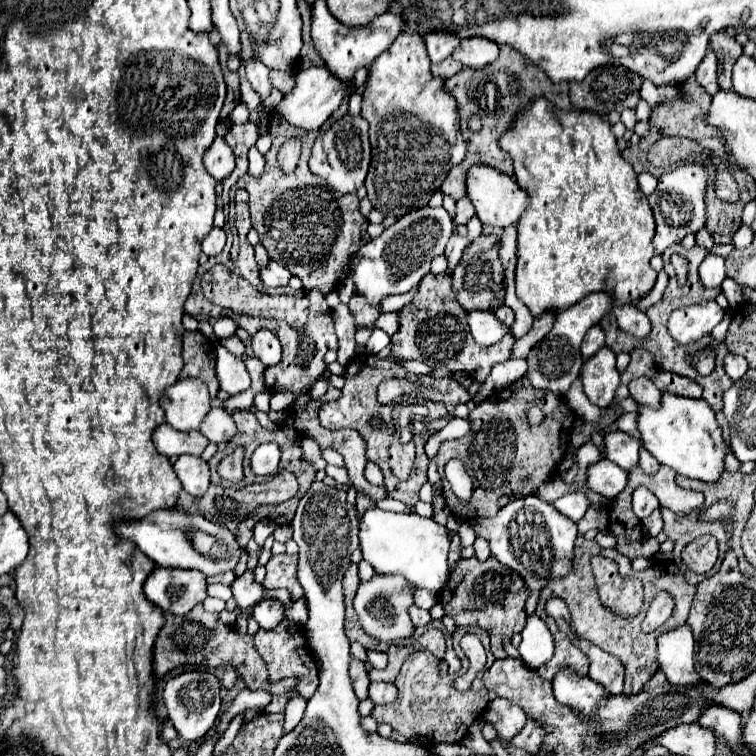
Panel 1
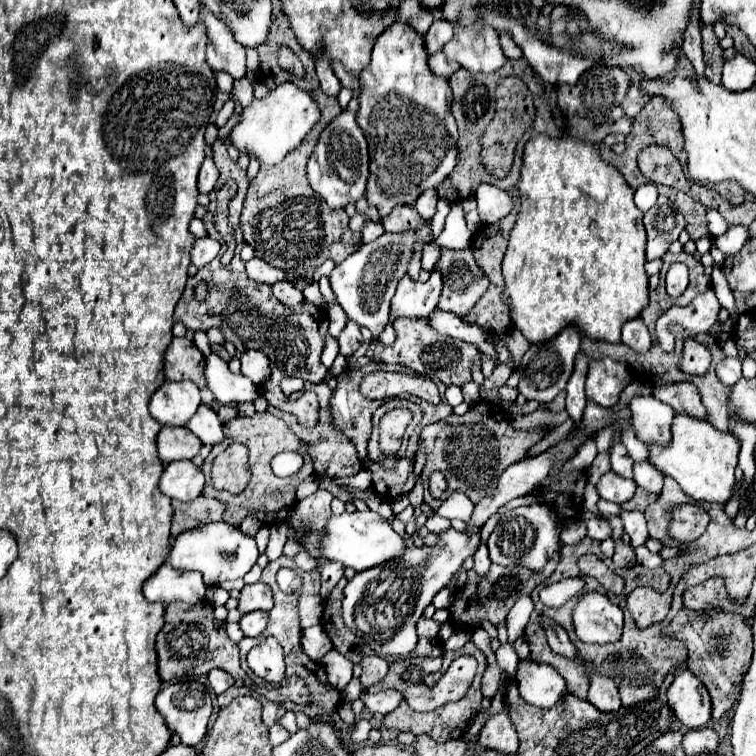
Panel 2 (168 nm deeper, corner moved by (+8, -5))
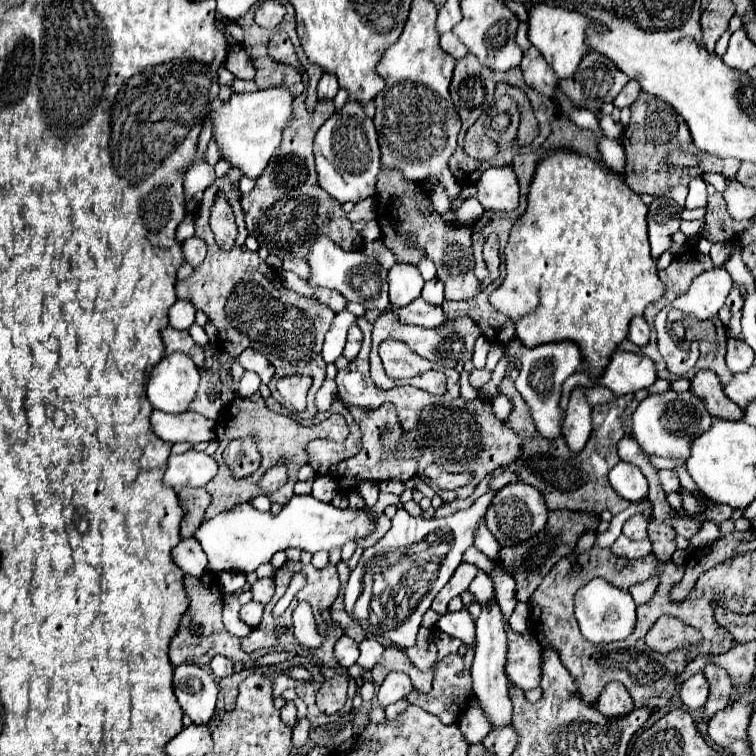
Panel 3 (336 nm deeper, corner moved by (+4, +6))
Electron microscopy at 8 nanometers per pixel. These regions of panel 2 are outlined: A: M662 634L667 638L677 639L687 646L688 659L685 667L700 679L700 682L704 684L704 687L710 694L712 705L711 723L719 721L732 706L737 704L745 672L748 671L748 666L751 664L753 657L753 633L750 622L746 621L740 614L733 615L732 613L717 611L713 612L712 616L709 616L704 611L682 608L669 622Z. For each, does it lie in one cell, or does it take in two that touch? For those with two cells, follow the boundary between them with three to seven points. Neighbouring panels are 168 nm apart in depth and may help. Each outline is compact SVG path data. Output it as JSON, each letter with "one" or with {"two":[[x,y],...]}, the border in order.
{"A":"one"}

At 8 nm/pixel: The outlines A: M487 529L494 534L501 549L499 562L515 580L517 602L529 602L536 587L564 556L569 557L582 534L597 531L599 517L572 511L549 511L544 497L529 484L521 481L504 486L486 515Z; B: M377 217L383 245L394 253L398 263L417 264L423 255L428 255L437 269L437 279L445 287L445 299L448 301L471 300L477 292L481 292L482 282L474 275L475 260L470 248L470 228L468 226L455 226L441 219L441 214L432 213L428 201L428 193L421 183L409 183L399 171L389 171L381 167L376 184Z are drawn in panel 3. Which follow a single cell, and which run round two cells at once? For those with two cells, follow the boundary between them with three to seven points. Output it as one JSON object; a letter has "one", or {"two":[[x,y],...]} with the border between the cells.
{"A":{"two":[[549,511],[546,525],[541,531],[521,543],[501,547]]},"B":"one"}

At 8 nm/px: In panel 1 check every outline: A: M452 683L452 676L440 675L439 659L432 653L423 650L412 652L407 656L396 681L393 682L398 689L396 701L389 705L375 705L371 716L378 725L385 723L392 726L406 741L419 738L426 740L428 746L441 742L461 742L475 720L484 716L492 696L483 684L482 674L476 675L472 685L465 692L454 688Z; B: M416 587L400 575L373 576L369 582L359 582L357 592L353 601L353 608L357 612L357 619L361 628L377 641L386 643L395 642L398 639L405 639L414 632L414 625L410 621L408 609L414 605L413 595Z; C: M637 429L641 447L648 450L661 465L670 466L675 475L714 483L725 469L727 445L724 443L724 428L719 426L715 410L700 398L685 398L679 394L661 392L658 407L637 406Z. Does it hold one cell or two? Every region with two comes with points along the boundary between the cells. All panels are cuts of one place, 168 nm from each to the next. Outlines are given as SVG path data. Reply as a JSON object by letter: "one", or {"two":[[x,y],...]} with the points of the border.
{"A":"one","B":"one","C":"one"}

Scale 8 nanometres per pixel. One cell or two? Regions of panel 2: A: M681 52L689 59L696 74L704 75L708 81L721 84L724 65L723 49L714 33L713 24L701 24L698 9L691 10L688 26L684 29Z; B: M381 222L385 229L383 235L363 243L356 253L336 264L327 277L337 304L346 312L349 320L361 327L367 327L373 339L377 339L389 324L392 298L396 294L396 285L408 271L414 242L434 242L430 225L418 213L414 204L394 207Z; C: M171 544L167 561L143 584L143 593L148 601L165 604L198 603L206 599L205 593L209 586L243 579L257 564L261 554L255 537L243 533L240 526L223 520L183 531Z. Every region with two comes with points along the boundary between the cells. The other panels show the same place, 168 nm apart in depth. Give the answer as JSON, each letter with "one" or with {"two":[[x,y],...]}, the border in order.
{"A":{"two":[[701,24],[700,45],[704,64],[703,73]]},"B":{"two":[[427,223],[423,223],[414,230],[385,232]]},"C":{"two":[[167,559],[175,568],[196,570],[202,576],[203,582],[207,587]]}}

